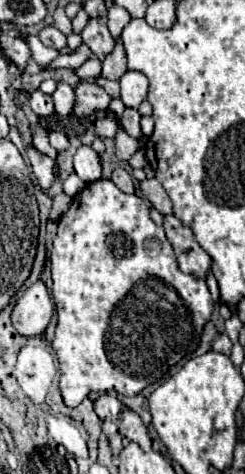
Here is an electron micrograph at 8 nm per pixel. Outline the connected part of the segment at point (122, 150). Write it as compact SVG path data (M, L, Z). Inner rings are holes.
M119 128L117 138L115 138L115 146L117 146L117 158L131 158L137 150L143 150L145 144L139 138L131 138L125 130Z

